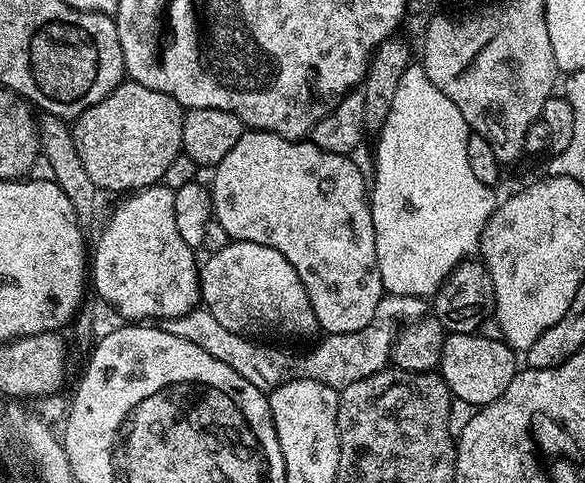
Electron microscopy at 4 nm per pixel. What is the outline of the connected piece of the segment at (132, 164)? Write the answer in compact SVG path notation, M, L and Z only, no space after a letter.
M124 80L115 90L108 92L104 100L92 104L83 114L72 122L72 133L76 152L88 172L89 179L99 191L122 190L133 192L144 190L148 186L159 185L169 175L172 160L182 153L184 136L184 107L172 96L156 92L156 88L144 88L144 84Z

